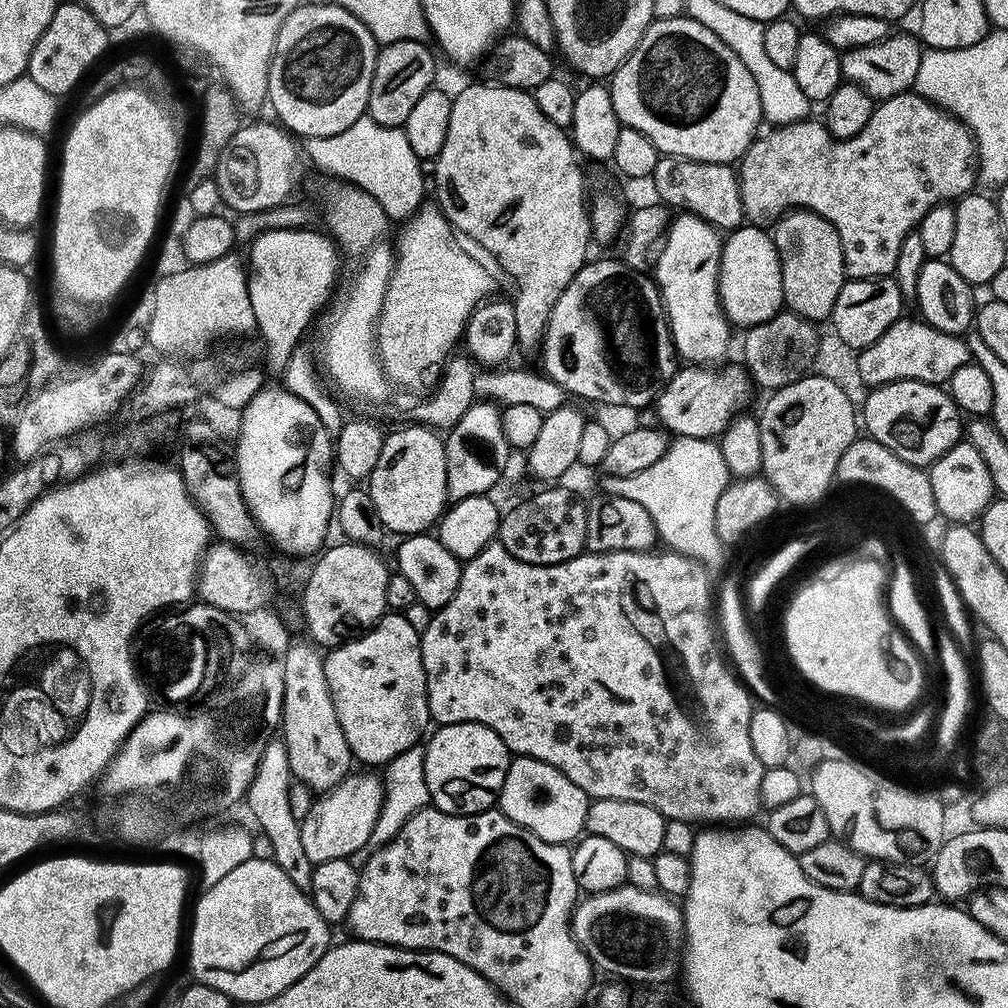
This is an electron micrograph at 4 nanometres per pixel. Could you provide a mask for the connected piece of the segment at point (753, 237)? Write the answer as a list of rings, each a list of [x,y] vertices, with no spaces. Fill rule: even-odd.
[[[741,226],[731,229],[723,237],[718,290],[728,323],[740,330],[756,327],[774,318],[785,307],[780,255],[771,235],[763,227]]]

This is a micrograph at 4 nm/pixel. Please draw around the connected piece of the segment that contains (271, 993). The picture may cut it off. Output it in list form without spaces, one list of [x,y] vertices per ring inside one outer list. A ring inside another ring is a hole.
[[[253,856],[248,861],[239,864],[236,868],[222,878],[218,884],[214,884],[210,888],[203,891],[204,895],[196,904],[194,912],[194,924],[192,926],[192,936],[190,938],[190,956],[192,958],[192,972],[199,983],[206,986],[214,986],[214,990],[222,990],[222,994],[226,994],[233,1002],[240,1000],[244,1004],[252,1004],[258,1006],[262,1002],[266,1002],[270,998],[274,998],[278,994],[282,994],[282,990],[286,990],[290,986],[294,986],[294,982],[298,982],[298,978],[302,978],[302,974],[306,974],[306,970],[310,970],[310,966],[314,966],[314,962],[318,962],[318,958],[325,953],[325,950],[331,947],[332,938],[330,938],[331,927],[322,918],[317,908],[313,905],[311,897],[294,882],[293,878],[278,864]]]

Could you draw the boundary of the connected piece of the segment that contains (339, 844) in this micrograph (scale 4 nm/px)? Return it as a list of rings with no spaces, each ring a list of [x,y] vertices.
[[[353,771],[337,788],[321,795],[317,799],[320,801],[299,821],[300,848],[309,865],[355,857],[355,852],[369,843],[379,812],[386,808],[386,784],[381,777],[379,780],[371,776],[371,771],[360,771],[364,772]]]

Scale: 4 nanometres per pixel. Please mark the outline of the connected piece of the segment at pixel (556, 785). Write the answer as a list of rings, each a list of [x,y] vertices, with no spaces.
[[[516,756],[508,768],[506,782],[502,782],[498,808],[518,826],[538,834],[542,842],[571,845],[585,831],[589,803],[589,796],[578,790],[562,770],[529,756]]]

